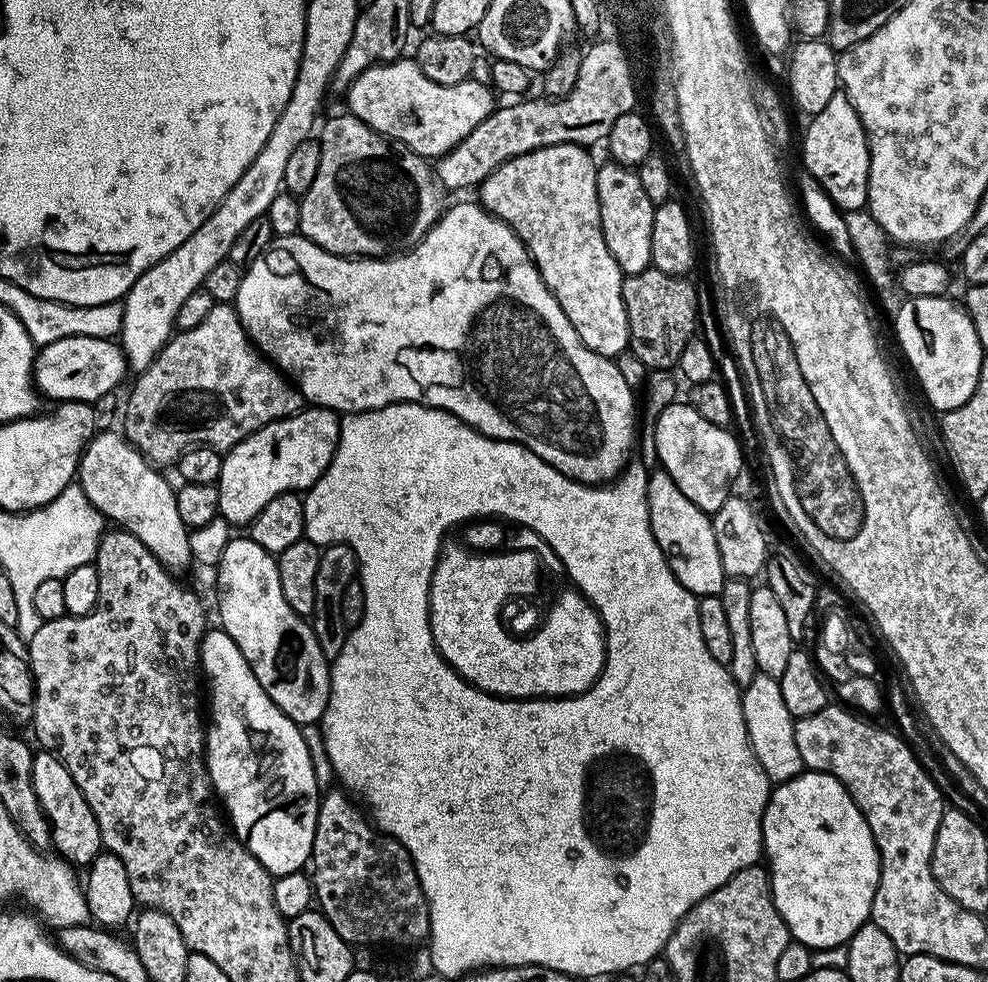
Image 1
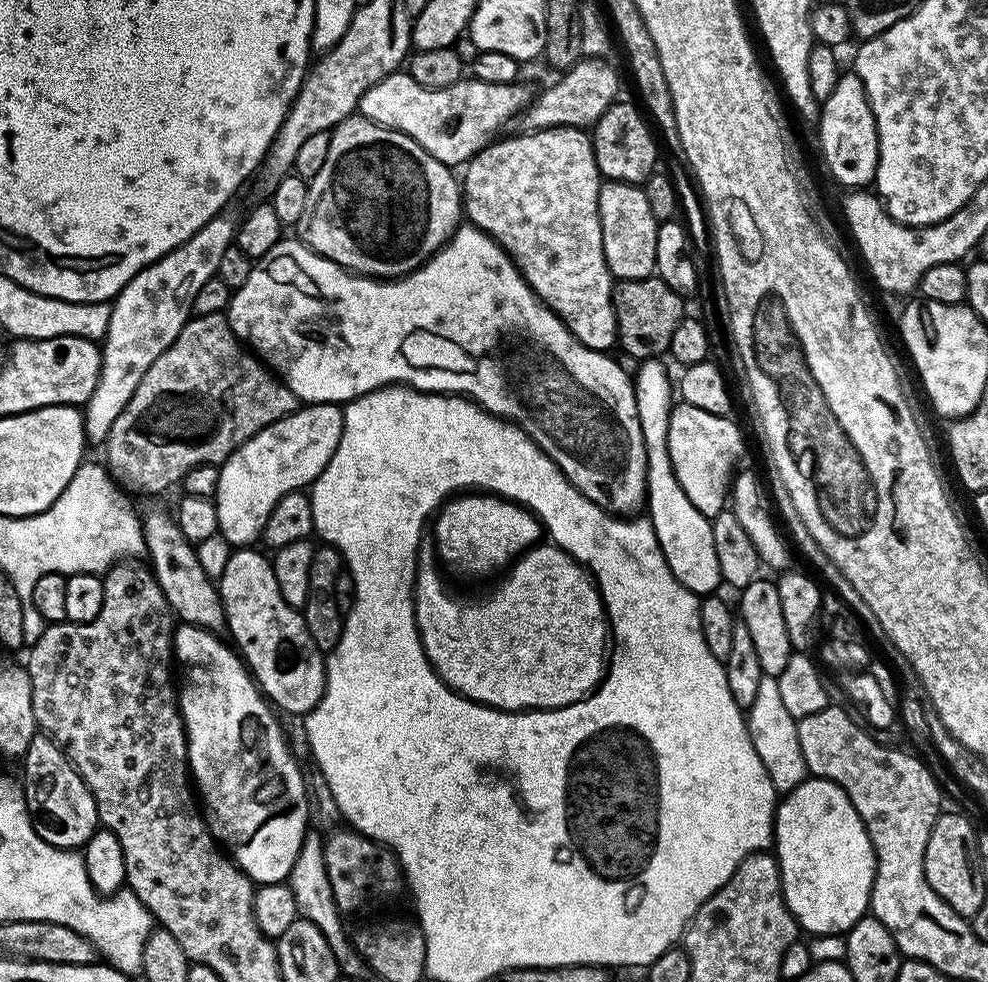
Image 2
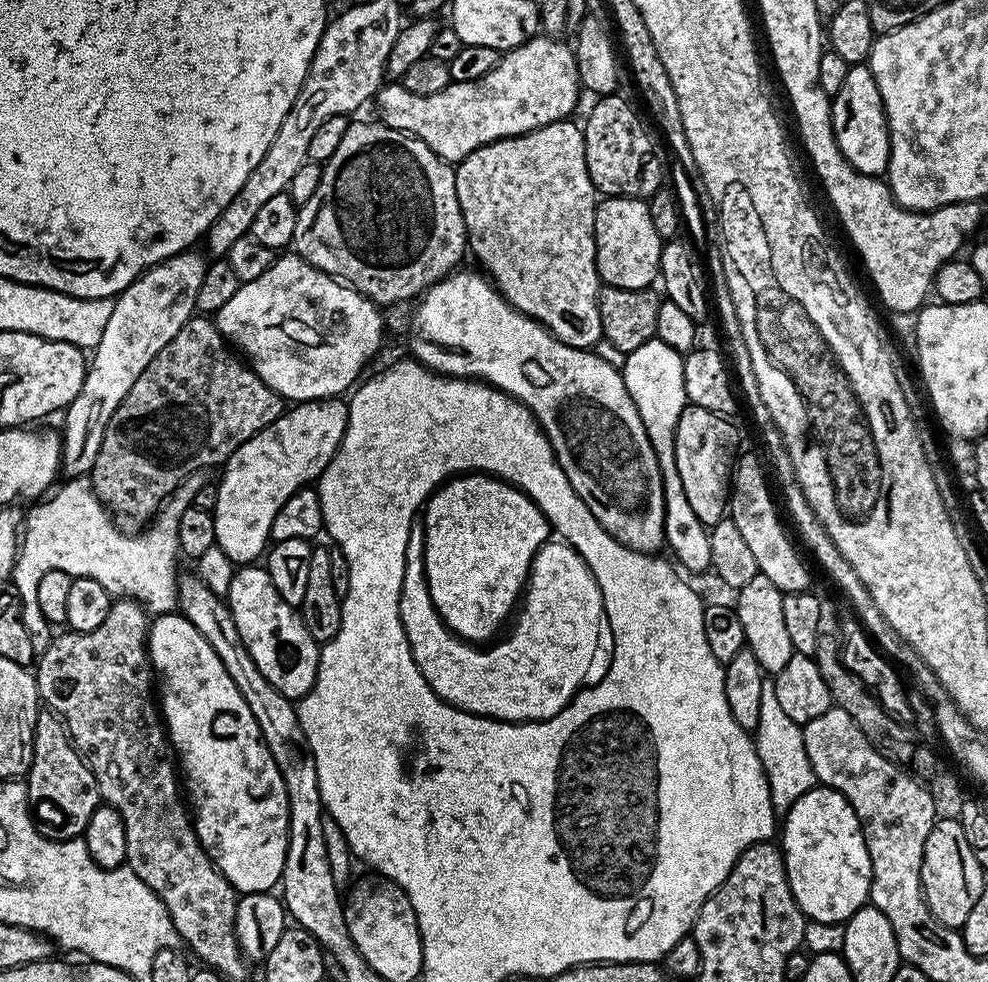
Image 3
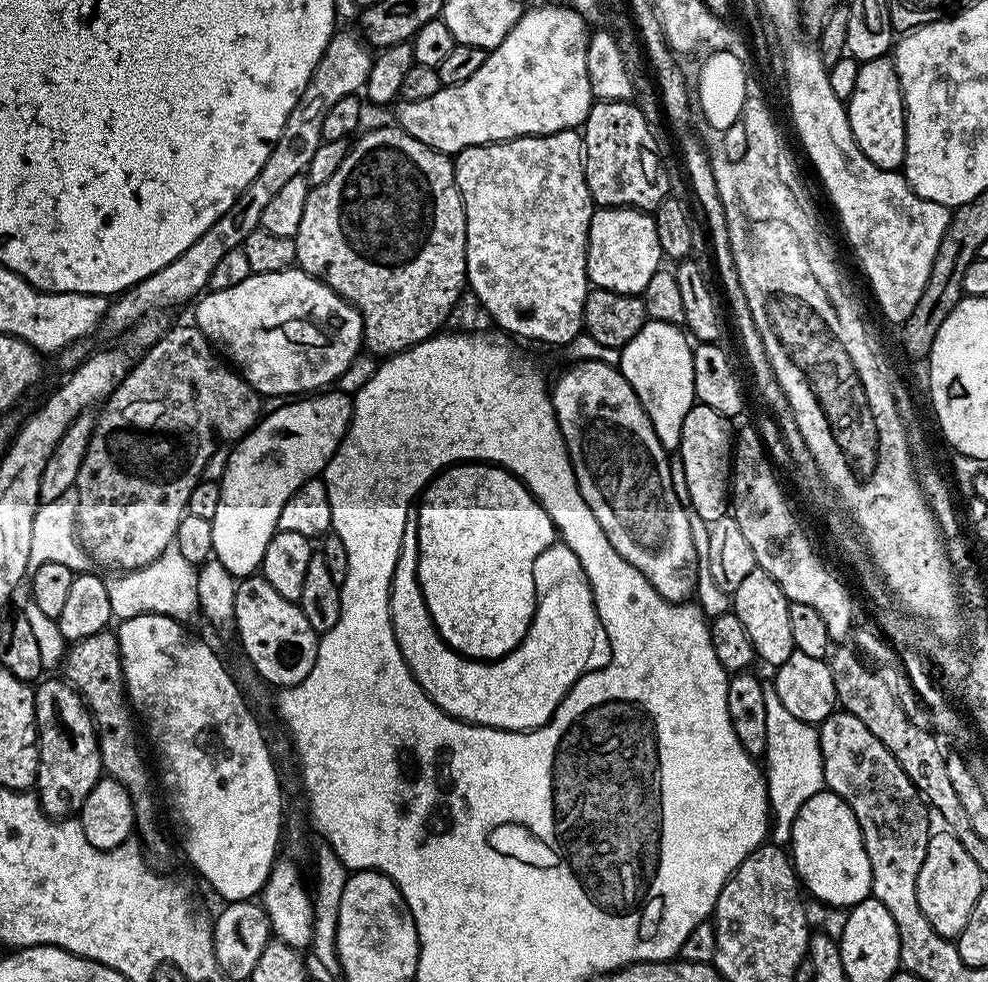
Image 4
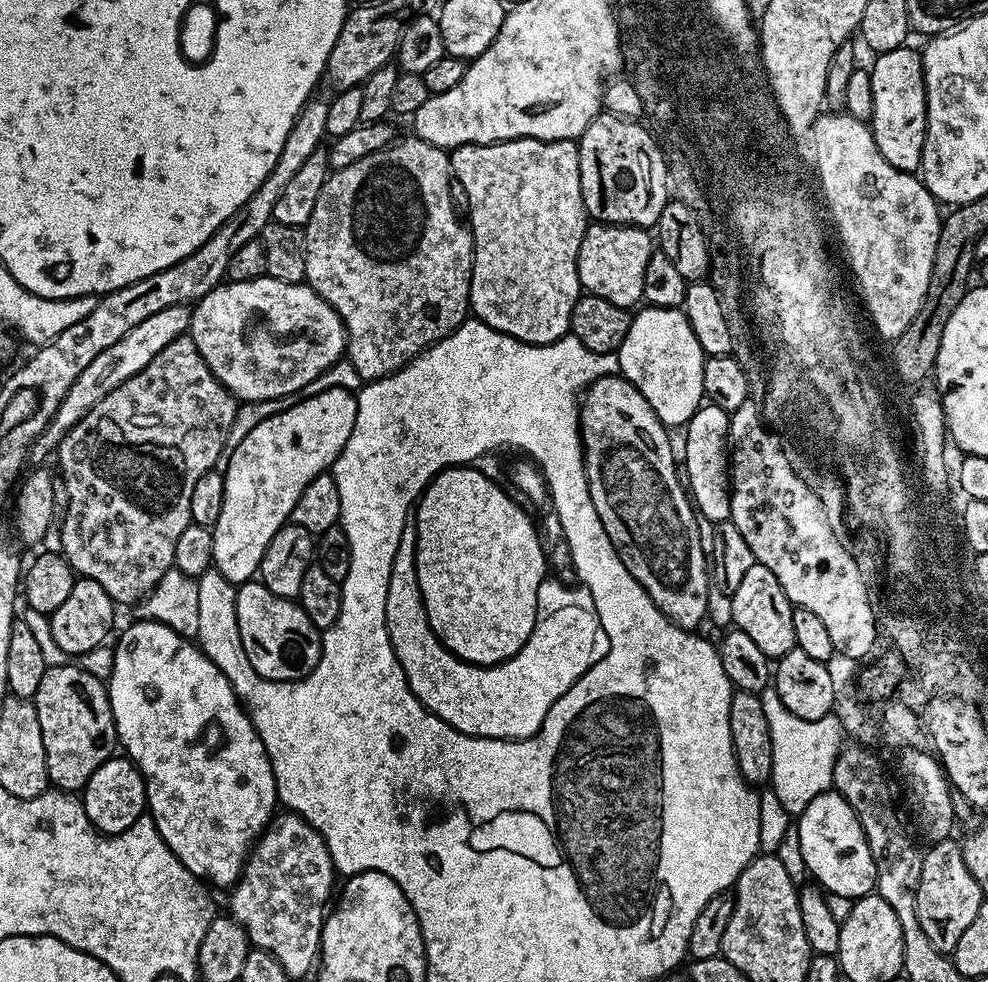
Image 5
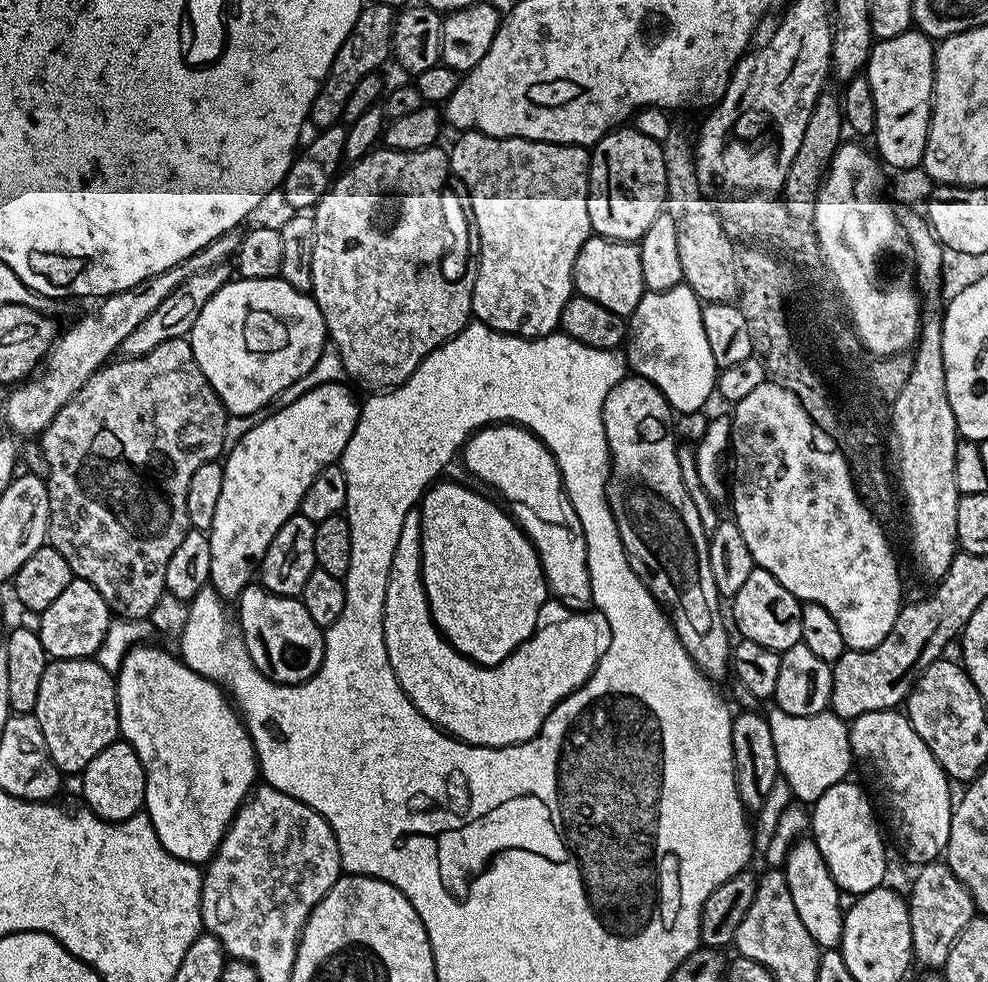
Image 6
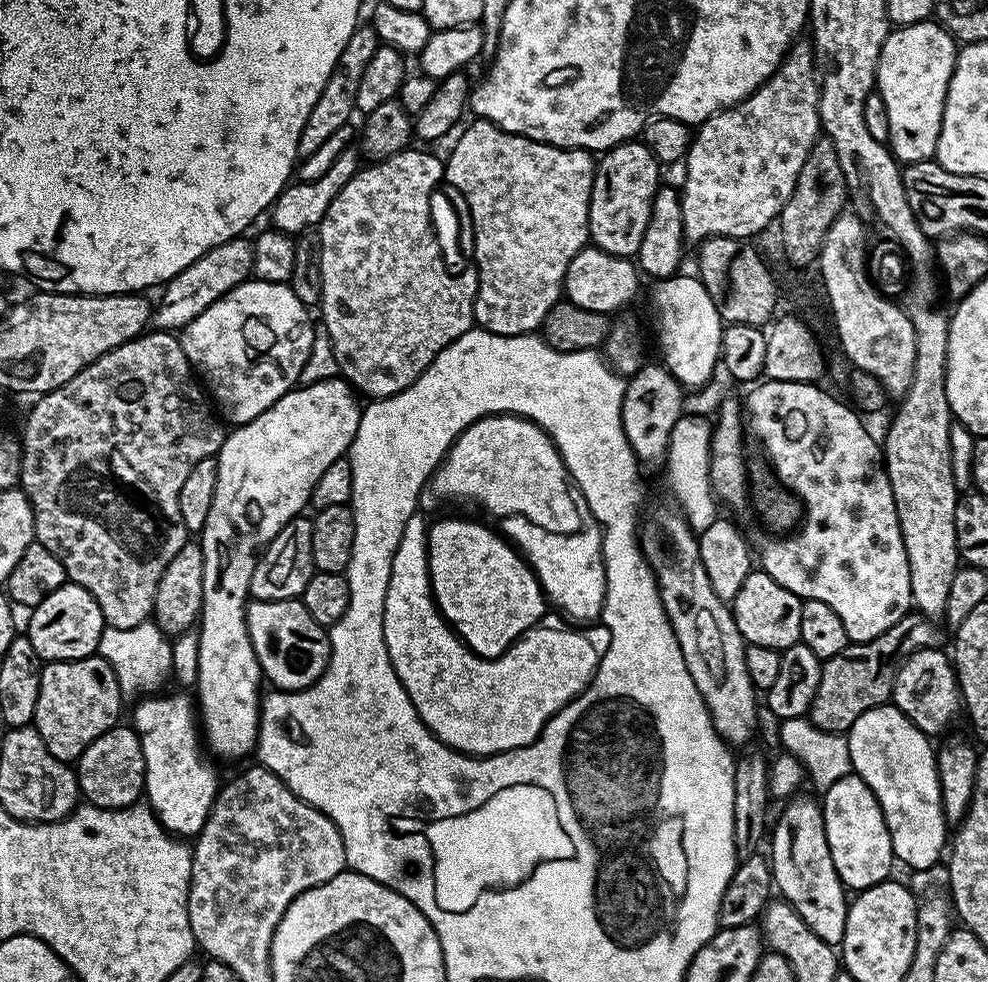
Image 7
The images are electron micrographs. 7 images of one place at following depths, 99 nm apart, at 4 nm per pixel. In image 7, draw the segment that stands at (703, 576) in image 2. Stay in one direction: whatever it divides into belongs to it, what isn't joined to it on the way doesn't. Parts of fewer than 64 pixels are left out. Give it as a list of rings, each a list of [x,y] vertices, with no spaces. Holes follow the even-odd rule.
[[[677,274],[657,280],[651,286],[652,304],[656,307],[656,332],[664,351],[662,363],[685,389],[700,388],[718,368],[720,343],[725,325],[706,290],[704,281],[695,275]]]

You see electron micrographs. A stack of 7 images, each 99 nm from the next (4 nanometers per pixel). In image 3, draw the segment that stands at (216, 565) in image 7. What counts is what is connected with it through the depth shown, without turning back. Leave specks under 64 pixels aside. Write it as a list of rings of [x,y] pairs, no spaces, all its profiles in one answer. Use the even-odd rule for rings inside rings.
[[[340,398],[306,400],[281,412],[280,417],[266,426],[254,438],[242,442],[238,450],[223,465],[224,477],[218,480],[216,489],[216,547],[237,566],[248,566],[265,555],[272,535],[274,514],[282,510],[282,502],[299,488],[319,481],[320,475],[330,466],[334,454],[340,448],[348,425],[348,404]]]

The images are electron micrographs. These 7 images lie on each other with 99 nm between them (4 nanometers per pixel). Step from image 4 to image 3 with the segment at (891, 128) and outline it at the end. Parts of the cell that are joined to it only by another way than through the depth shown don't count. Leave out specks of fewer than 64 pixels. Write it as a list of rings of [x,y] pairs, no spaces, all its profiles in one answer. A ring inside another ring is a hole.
[[[867,63],[851,65],[846,74],[846,82],[842,82],[842,90],[831,97],[832,132],[836,135],[838,146],[856,172],[877,178],[883,177],[888,171],[890,158],[890,138],[888,137],[888,119],[884,113],[882,94],[878,94],[878,82],[874,82],[874,74],[868,69]]]

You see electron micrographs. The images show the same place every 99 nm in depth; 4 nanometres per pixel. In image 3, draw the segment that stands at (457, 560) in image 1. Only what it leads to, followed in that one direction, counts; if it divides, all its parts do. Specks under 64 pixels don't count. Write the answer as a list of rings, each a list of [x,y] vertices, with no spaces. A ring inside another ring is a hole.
[[[417,518],[412,523],[410,542],[406,542],[406,570],[402,574],[398,614],[402,618],[406,642],[410,642],[410,654],[418,670],[422,670],[422,678],[426,678],[430,690],[434,690],[438,698],[475,716],[488,716],[492,720],[535,722],[557,716],[581,688],[598,683],[607,674],[612,661],[614,638],[602,602],[602,590],[583,558],[567,542],[559,543],[544,544],[534,556],[526,591],[522,596],[522,607],[514,616],[516,625],[512,633],[505,640],[497,639],[487,646],[475,648],[444,624],[431,601],[424,569],[424,522]]]

